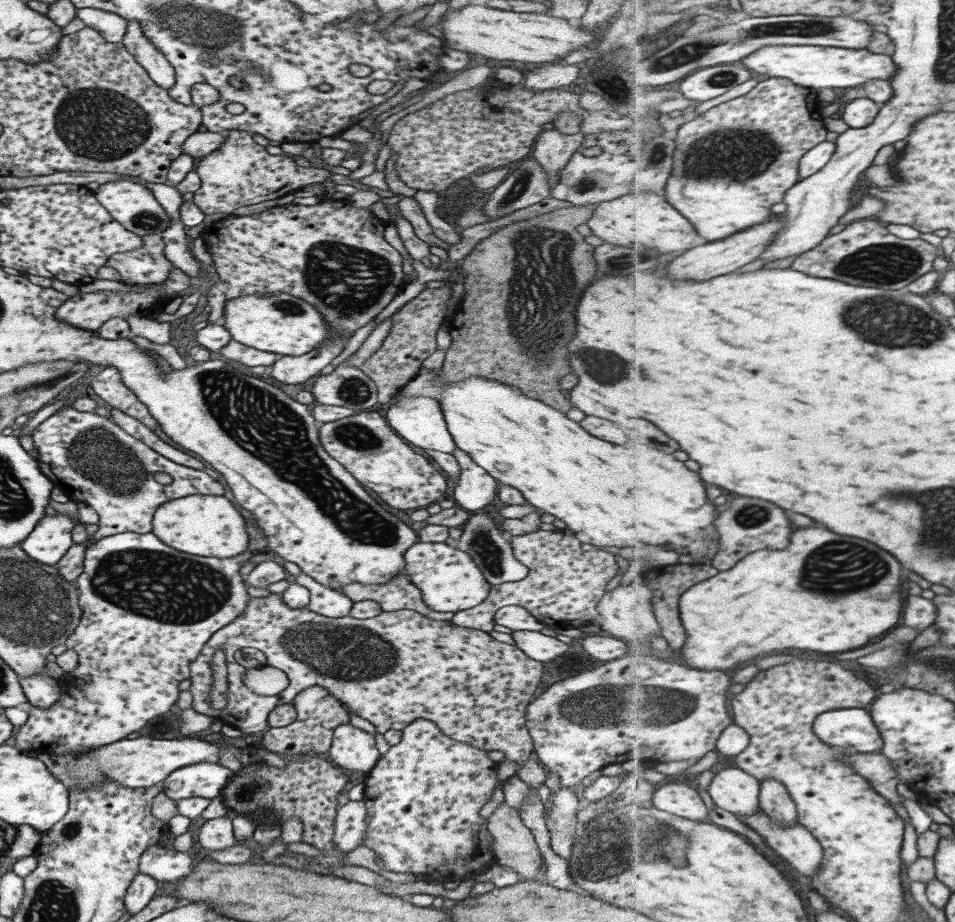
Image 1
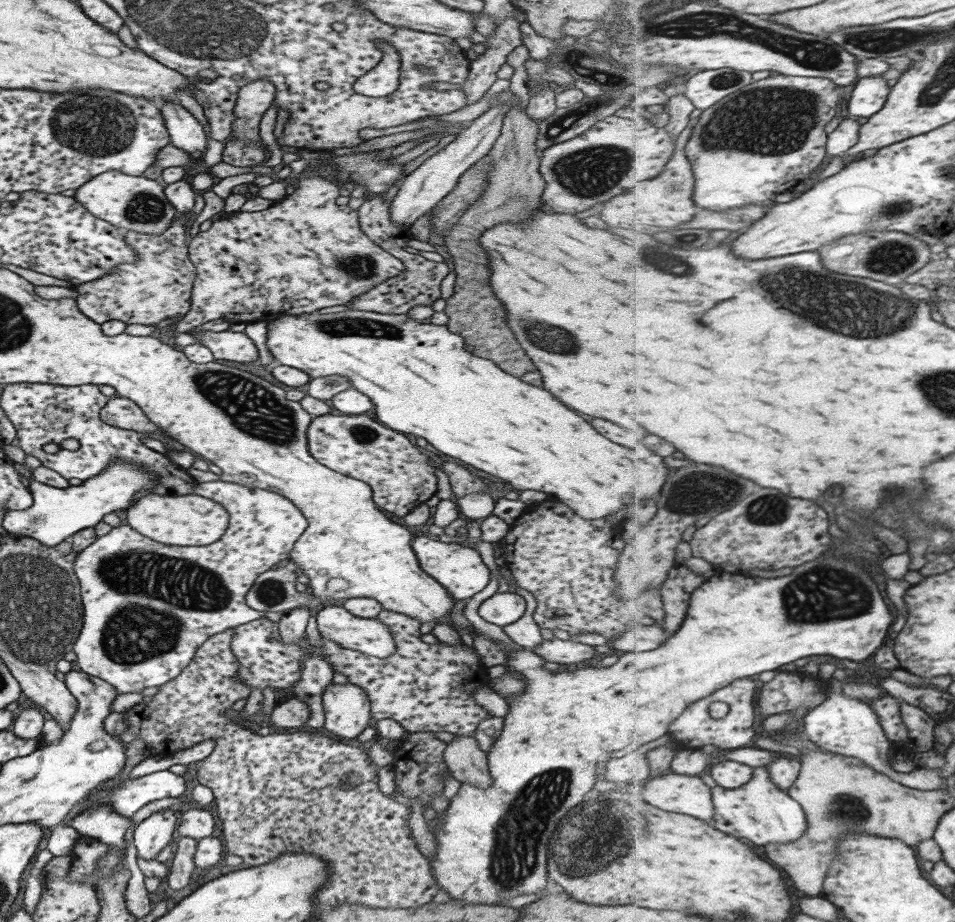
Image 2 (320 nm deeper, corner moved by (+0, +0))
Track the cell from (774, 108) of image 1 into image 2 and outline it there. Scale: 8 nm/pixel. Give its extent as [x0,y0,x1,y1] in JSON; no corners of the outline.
[685,73,843,212]

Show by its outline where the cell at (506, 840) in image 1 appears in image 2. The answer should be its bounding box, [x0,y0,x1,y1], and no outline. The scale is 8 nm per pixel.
[442,735,490,788]

